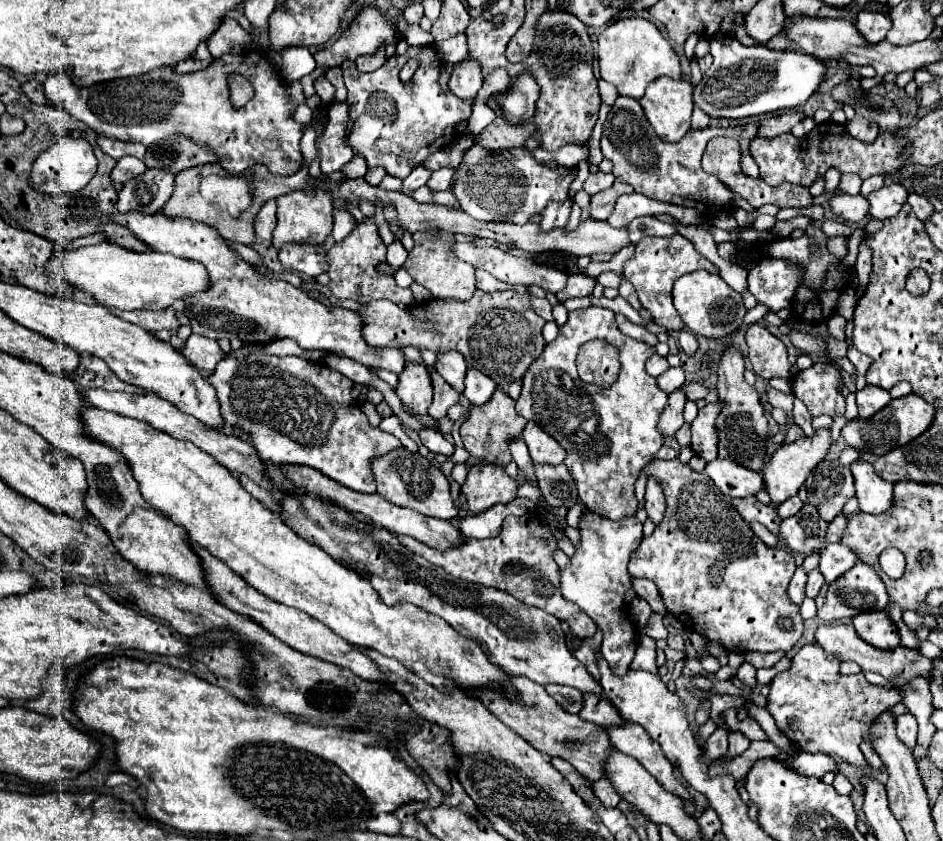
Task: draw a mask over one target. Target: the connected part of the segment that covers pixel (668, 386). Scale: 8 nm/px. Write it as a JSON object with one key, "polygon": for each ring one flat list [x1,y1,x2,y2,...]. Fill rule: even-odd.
{"polygon":[[671,367,663,375,659,375,657,381,659,381,659,387,663,391,671,393,671,391,675,391,677,387,681,387,685,383,685,375,683,375,683,369,681,367]]}

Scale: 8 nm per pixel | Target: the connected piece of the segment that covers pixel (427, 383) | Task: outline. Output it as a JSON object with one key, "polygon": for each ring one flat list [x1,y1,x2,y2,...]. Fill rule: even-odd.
{"polygon":[[407,363,405,373,399,375,397,395,405,407,415,415,427,415,433,401,433,383,425,365]]}

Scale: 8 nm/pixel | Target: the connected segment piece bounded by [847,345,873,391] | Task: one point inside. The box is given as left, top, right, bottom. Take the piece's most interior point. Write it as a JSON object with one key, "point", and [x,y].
{"point":[861,362]}

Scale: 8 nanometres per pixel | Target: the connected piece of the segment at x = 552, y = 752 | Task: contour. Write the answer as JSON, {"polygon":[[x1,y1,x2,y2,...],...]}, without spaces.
{"polygon":[[515,675,509,677,509,681,513,681,513,685,517,685,517,693,521,693,521,701,525,701,525,705,513,705,513,701,505,701,505,697,501,697,501,693,497,693,497,697,493,697,493,693,489,693,489,697,485,697,483,705,497,719,501,719,509,729,513,729,517,735,521,735,525,741,529,741,533,747,537,747,541,753,545,753,549,757,563,757,583,777,587,777,591,781,599,781,603,777,603,773,601,773,603,761,609,755,609,749,613,749,605,729,601,729,599,725,593,725,589,721,583,721,577,715,571,715,565,709,561,709,557,705,557,701,551,695,547,695,543,685,535,685,527,677,515,677]]}

